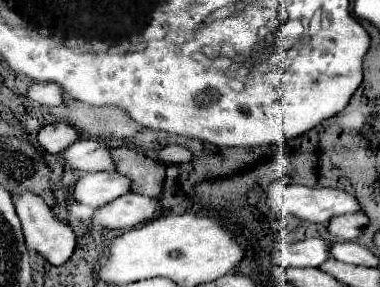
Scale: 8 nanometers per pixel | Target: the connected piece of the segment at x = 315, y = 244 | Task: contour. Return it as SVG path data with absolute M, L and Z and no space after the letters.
M314 237L314 239L304 239L298 243L284 243L276 241L272 245L272 261L276 265L284 267L318 267L322 265L330 255L330 241Z

